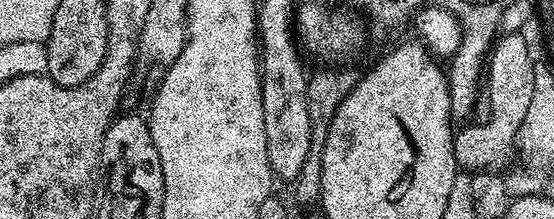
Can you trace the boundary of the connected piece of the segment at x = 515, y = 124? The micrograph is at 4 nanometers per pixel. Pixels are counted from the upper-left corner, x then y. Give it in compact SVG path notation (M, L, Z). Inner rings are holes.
M506 33L497 40L488 59L488 94L491 99L491 120L487 124L466 125L454 136L454 156L459 168L466 173L489 172L502 169L516 147L516 133L521 129L523 104L518 104L518 90L522 87L522 67L530 63L530 47L525 34Z

